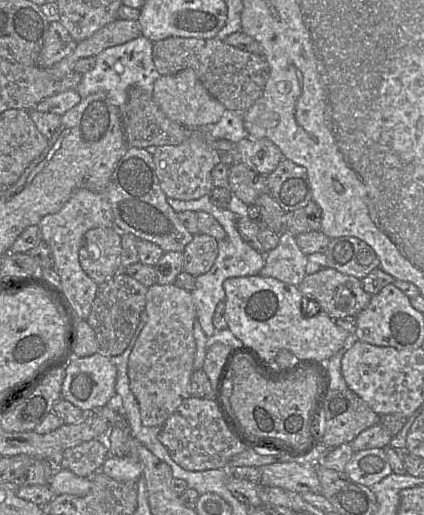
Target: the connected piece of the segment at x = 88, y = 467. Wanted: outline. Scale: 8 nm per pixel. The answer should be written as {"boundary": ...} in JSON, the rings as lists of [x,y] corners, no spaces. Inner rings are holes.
{"boundary":[[[105,436],[102,439],[92,439],[66,449],[63,452],[61,468],[70,470],[77,476],[91,478],[101,469],[108,456]]]}

